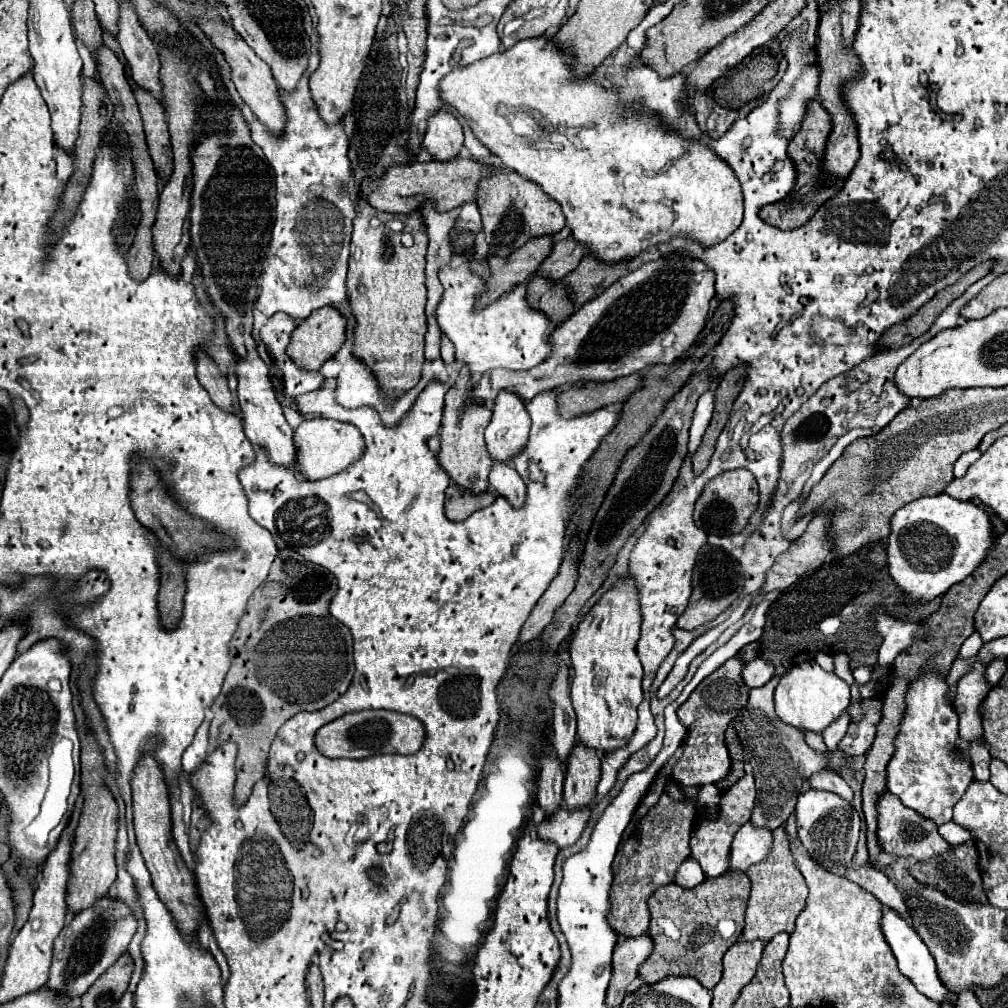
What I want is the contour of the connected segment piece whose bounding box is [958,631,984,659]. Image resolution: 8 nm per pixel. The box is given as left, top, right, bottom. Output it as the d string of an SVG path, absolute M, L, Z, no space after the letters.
M974 631L974 633L972 633L972 635L970 635L970 637L968 637L968 639L962 643L962 647L960 647L960 651L958 651L958 657L964 657L964 659L976 657L982 645L984 645L984 643L982 643L980 635Z

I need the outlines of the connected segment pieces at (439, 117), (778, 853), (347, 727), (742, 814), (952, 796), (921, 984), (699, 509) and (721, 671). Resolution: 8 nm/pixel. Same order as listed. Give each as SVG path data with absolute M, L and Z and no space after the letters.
M440 111L428 121L428 129L422 147L430 153L434 161L446 163L458 157L464 143L464 133L454 115Z
M778 827L772 837L772 855L764 859L764 863L752 865L746 875L750 877L750 899L746 909L746 925L742 931L742 941L770 941L776 933L792 933L794 921L800 915L800 911L806 907L808 899L808 885L804 883L804 877L796 869L796 863L792 859L792 853L788 849L788 837L784 833L784 827Z
M358 711L348 713L316 733L316 747L326 757L350 757L364 759L380 753L402 753L410 755L420 749L424 743L424 725L418 719L412 719L404 713L394 711Z
M744 775L736 785L732 785L720 799L720 815L718 819L714 819L712 823L708 823L706 819L696 819L694 829L692 829L692 839L690 839L690 857L694 857L704 875L706 877L720 877L726 869L728 869L728 855L730 855L730 843L736 835L736 831L748 823L750 819L750 811L754 807L754 799L756 799L756 789L754 789L754 777L752 775Z
M924 671L920 679L912 681L906 695L908 711L904 713L904 723L896 735L896 751L886 767L888 791L900 797L906 807L932 819L936 825L952 819L954 805L974 781L968 755L970 743L962 741L958 735L958 715L946 693L946 677L936 675L936 671Z
M886 905L882 907L880 929L882 929L884 939L886 939L886 943L890 945L894 957L898 959L898 969L900 969L900 973L902 973L904 977L908 977L908 979L916 985L916 989L918 989L922 995L926 995L928 999L932 999L934 1003L942 1005L942 1003L948 1001L948 1003L952 1003L952 1005L956 1007L956 995L954 995L952 991L948 991L948 989L940 983L938 973L936 973L936 965L934 965L934 959L932 959L928 947L922 943L922 939L918 939L918 933L916 933L894 909L890 909L890 907L886 907Z
M732 469L716 475L704 485L696 507L694 507L694 523L706 533L726 535L726 533L740 533L750 515L756 511L758 505L758 485L754 475L748 469Z
M738 657L728 659L724 667L718 667L678 709L678 719L686 725L688 737L684 741L684 753L672 769L672 779L684 787L700 787L706 783L722 781L730 771L730 757L724 745L724 731L740 709L748 703L748 687L744 685L740 671L744 661Z

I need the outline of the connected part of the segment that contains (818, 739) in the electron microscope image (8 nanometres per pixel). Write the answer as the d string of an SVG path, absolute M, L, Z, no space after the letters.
M806 733L806 743L808 743L816 753L824 753L827 750L821 734Z

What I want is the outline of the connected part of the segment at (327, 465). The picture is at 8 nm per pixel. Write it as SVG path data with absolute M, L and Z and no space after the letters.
M304 419L298 429L294 429L294 447L296 461L294 467L306 481L318 481L330 477L338 471L344 471L350 463L354 463L364 451L364 439L360 431L350 423L340 423L332 419Z

